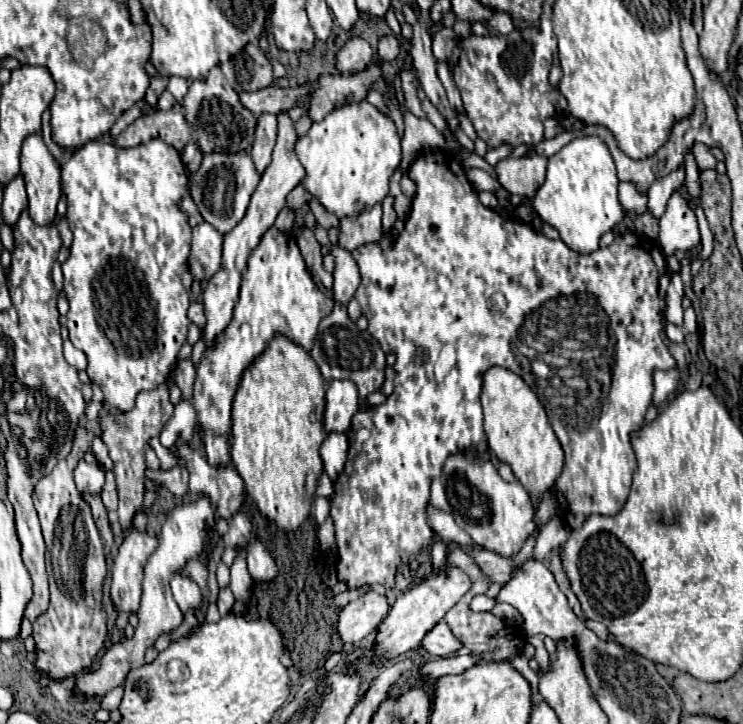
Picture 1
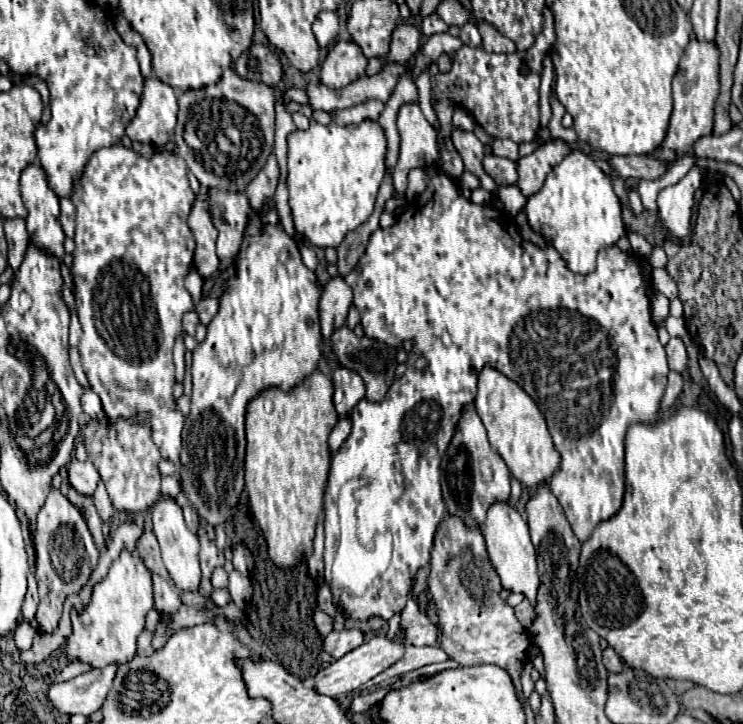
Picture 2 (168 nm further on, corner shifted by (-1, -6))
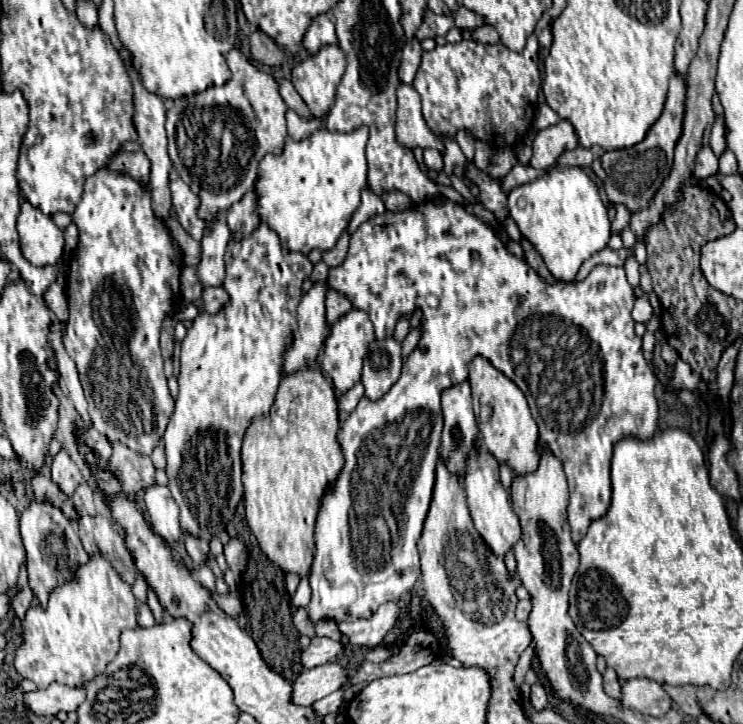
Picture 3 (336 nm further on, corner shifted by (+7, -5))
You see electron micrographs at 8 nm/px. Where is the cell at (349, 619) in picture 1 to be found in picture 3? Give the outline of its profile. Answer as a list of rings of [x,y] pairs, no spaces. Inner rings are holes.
[[[313,637],[311,639],[311,645],[301,653],[301,665],[305,669],[311,669],[311,667],[319,667],[319,665],[325,665],[329,661],[335,661],[337,653],[341,651],[341,643],[333,641],[333,639],[327,639],[327,637]]]

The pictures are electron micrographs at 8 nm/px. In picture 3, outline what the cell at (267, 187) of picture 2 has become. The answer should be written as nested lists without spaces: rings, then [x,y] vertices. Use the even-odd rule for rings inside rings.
[[[255,191],[247,193],[239,203],[235,203],[235,207],[227,211],[225,219],[233,239],[249,237],[255,227],[259,227],[259,217],[255,215]]]

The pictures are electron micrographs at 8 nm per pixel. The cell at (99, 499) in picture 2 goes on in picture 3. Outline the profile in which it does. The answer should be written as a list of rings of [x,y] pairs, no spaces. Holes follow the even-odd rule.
[[[81,481],[75,493],[71,495],[73,505],[77,511],[87,511],[89,515],[95,515],[95,503],[93,503],[93,489],[89,487],[87,481]]]

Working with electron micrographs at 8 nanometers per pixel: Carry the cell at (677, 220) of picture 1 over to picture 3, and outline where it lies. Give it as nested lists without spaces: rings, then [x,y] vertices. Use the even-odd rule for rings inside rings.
[[[705,145],[705,147],[701,147],[699,153],[697,153],[693,175],[705,179],[709,173],[715,173],[715,171],[717,171],[717,165],[719,165],[719,159],[717,159],[715,153],[711,151],[711,147]]]

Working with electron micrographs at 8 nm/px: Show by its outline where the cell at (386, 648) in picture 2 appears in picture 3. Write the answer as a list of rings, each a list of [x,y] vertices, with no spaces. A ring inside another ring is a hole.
[[[327,663],[313,669],[305,669],[293,681],[291,703],[305,707],[313,705],[315,701],[341,689],[345,681],[347,681],[347,669],[339,663]]]

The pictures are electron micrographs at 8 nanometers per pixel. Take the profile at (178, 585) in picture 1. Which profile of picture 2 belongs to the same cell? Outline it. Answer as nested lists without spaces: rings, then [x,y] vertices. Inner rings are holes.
[[[159,498],[153,506],[153,530],[161,546],[163,562],[173,584],[183,592],[197,592],[201,582],[201,568],[199,568],[199,540],[197,536],[185,526],[181,506],[173,498]]]

